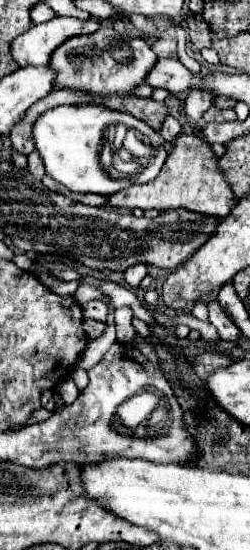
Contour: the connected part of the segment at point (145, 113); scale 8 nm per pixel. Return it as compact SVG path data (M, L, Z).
M118 95L112 99L106 99L104 105L130 113L138 119L142 119L146 125L150 125L154 131L162 127L162 121L166 119L168 111L164 103L158 103L154 99L144 99L144 97L134 97L134 95Z

